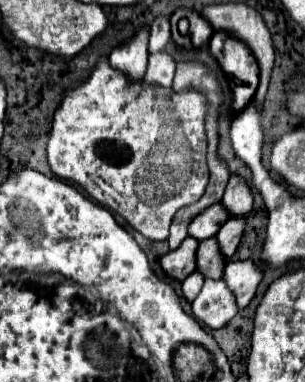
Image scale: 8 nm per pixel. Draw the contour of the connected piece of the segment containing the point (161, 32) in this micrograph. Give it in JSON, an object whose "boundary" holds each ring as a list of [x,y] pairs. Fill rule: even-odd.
{"boundary":[[[160,16],[160,18],[154,20],[152,32],[150,32],[150,38],[148,38],[150,54],[154,54],[156,50],[164,50],[168,42],[170,42],[170,22],[168,22],[168,18]]]}

